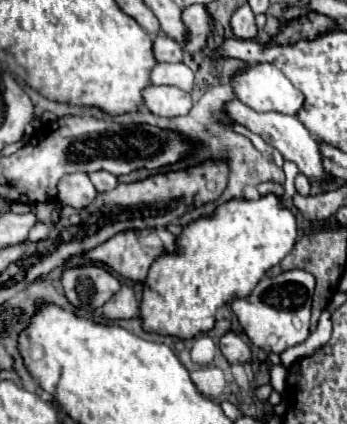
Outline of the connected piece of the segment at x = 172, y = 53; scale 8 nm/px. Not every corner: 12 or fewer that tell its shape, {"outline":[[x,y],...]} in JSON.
{"outline":[[170,37],[154,39],[154,55],[166,63],[180,63],[184,51]]}

